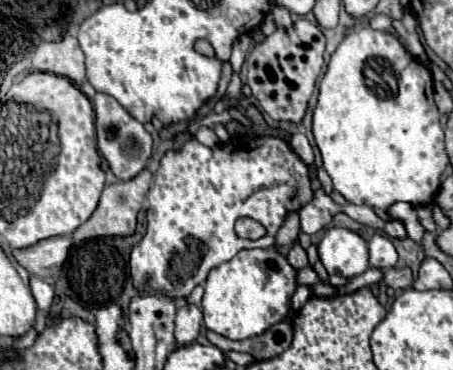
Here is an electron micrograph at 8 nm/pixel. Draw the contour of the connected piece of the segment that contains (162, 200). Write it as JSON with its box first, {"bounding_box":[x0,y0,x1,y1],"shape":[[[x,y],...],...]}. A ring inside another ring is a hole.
{"bounding_box":[129,136,315,298],"shape":[[[235,136],[229,142],[213,148],[203,146],[195,138],[187,140],[179,150],[167,150],[155,172],[153,186],[147,194],[147,232],[141,242],[133,248],[129,259],[129,272],[133,286],[141,294],[165,294],[169,298],[189,296],[199,284],[205,284],[211,268],[231,260],[241,250],[269,248],[275,242],[275,234],[285,222],[291,210],[299,210],[309,204],[315,196],[311,186],[311,168],[299,154],[277,136]],[[239,218],[263,220],[267,236],[261,240],[243,240],[235,234],[235,222]]]}

